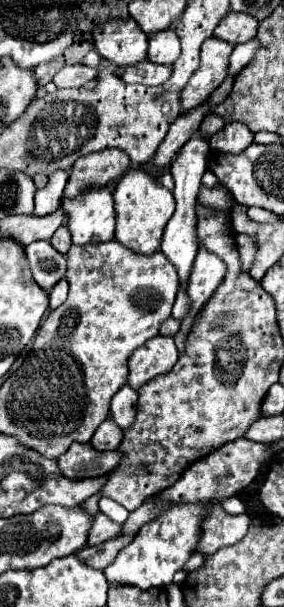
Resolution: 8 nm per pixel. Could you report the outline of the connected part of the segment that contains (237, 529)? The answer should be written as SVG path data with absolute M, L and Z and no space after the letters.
M209 504L209 512L207 518L203 520L203 532L195 552L211 556L219 548L237 544L245 536L249 522L251 520L247 514L231 516L225 510L221 510L221 504Z

